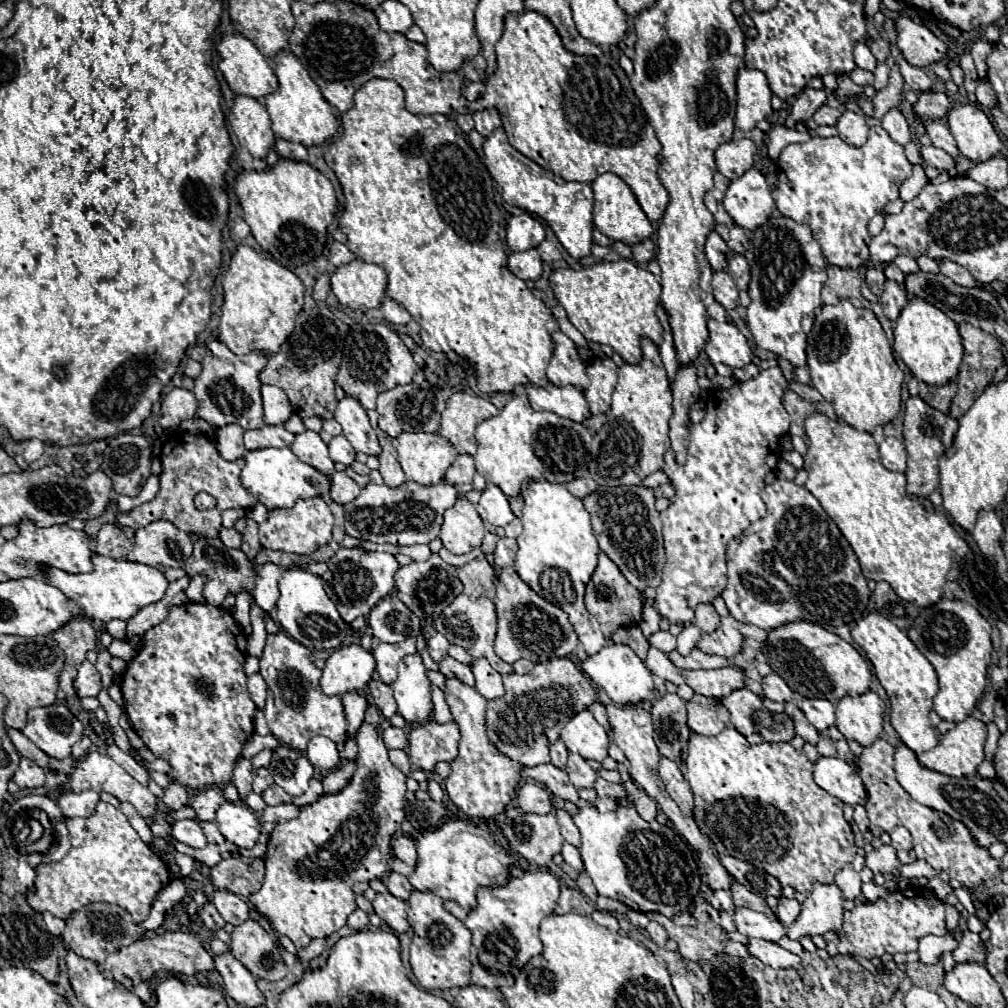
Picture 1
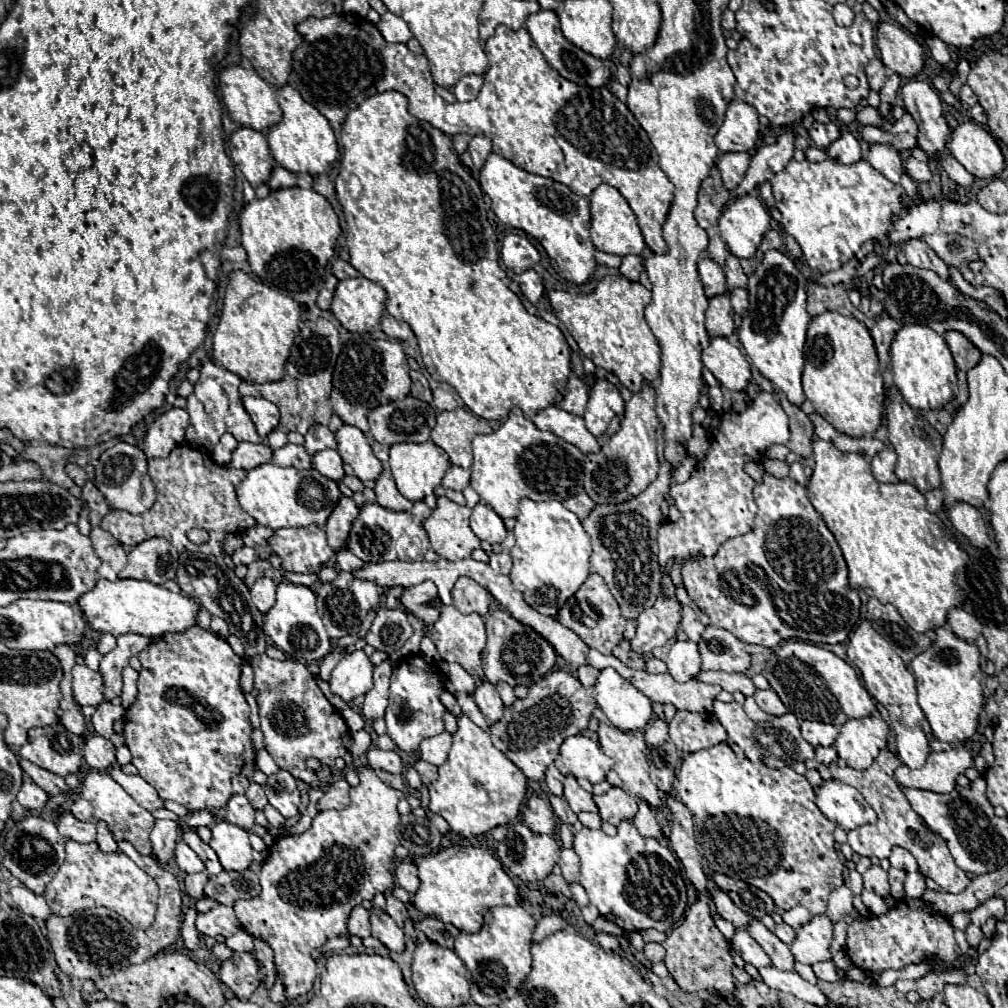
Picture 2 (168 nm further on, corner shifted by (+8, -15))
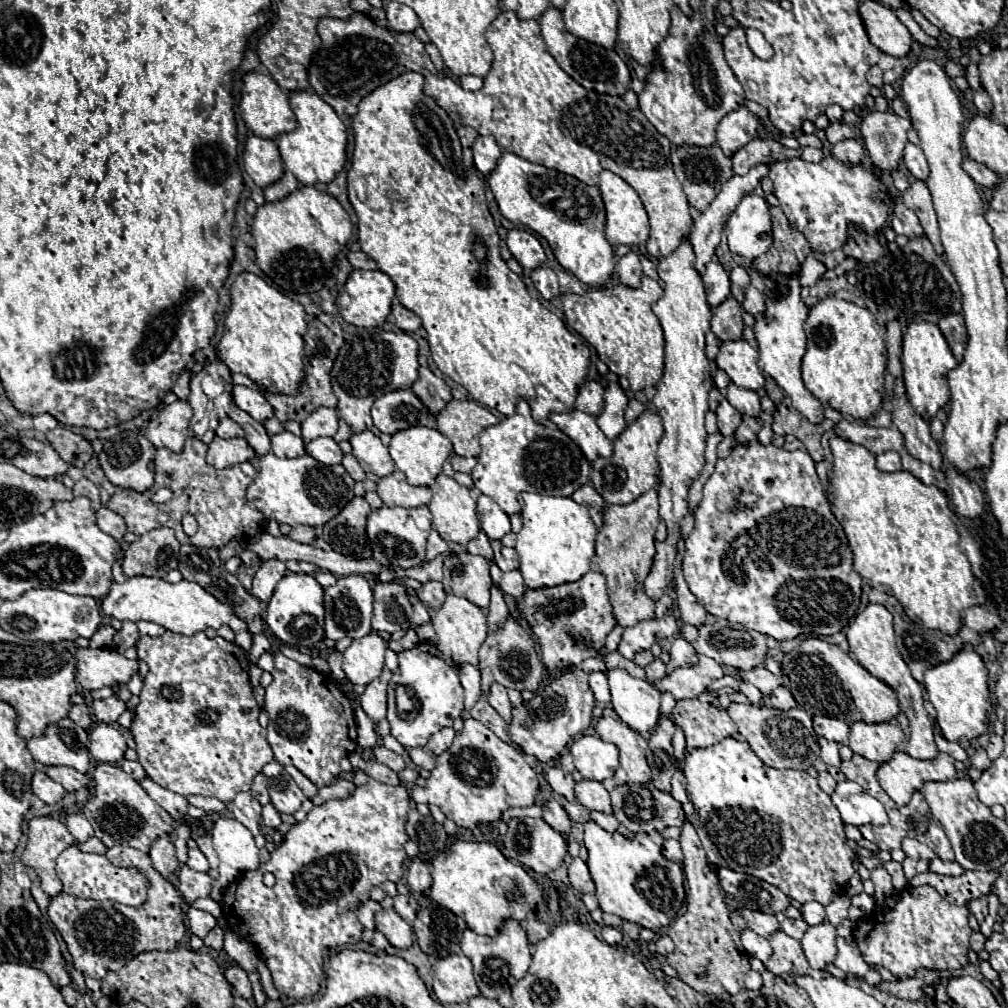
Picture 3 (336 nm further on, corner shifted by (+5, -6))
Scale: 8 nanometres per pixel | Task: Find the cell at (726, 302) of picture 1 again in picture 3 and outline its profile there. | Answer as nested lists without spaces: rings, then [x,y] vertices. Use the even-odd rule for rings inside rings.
[[[728,298],[718,308],[712,310],[712,320],[710,320],[712,332],[722,342],[726,342],[726,340],[742,340],[744,324],[742,324],[740,314],[742,314],[740,304],[734,298]]]

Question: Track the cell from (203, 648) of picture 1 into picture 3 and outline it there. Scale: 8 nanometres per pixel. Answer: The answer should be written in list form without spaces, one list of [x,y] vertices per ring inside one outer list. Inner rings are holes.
[[[166,630],[158,638],[140,636],[138,658],[148,664],[148,676],[140,692],[140,704],[136,706],[132,720],[132,736],[136,740],[138,762],[146,774],[166,790],[182,796],[202,794],[214,796],[224,804],[232,802],[238,792],[250,790],[252,778],[264,764],[272,762],[272,750],[266,742],[266,730],[258,724],[260,708],[254,700],[248,680],[246,652],[224,638],[206,638],[204,632],[194,636],[182,636]]]

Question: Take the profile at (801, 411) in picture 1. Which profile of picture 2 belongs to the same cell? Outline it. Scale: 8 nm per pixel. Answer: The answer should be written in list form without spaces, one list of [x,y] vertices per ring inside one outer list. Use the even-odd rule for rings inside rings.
[[[777,391],[777,399],[779,399],[781,407],[785,409],[785,413],[787,413],[789,421],[791,421],[791,425],[789,425],[791,437],[787,441],[789,451],[793,451],[799,457],[811,457],[811,439],[813,439],[813,423],[811,423],[811,419],[799,407],[789,403],[787,397],[781,391]]]

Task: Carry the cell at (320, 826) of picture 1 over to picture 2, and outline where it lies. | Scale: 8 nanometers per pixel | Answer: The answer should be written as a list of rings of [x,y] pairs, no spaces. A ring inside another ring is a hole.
[[[365,765],[359,767],[361,783],[351,787],[351,803],[339,811],[319,811],[313,819],[313,825],[301,835],[281,835],[269,849],[269,855],[261,867],[261,893],[249,901],[235,903],[235,915],[241,921],[241,927],[271,945],[275,951],[277,973],[283,975],[287,999],[295,999],[313,989],[317,977],[317,965],[311,957],[327,939],[339,937],[347,931],[347,917],[355,905],[361,905],[363,899],[373,899],[375,893],[393,889],[393,861],[397,839],[397,801],[403,797],[401,791],[387,787],[375,771]]]

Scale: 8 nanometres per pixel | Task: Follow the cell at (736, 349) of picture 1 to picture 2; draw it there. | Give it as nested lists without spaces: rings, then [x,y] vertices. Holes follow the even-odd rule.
[[[713,337],[701,359],[715,379],[731,391],[743,391],[751,381],[751,367],[745,361],[745,355],[725,337]]]

